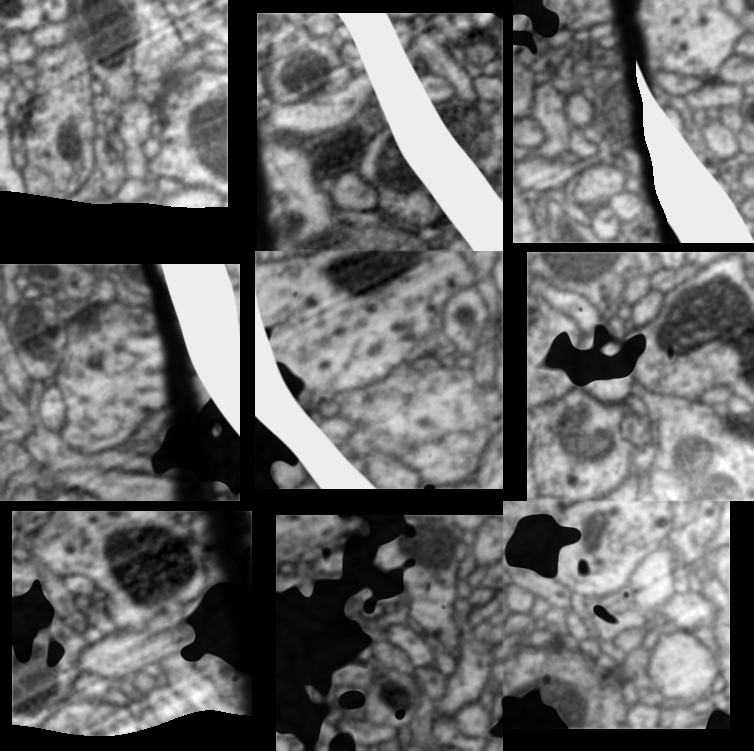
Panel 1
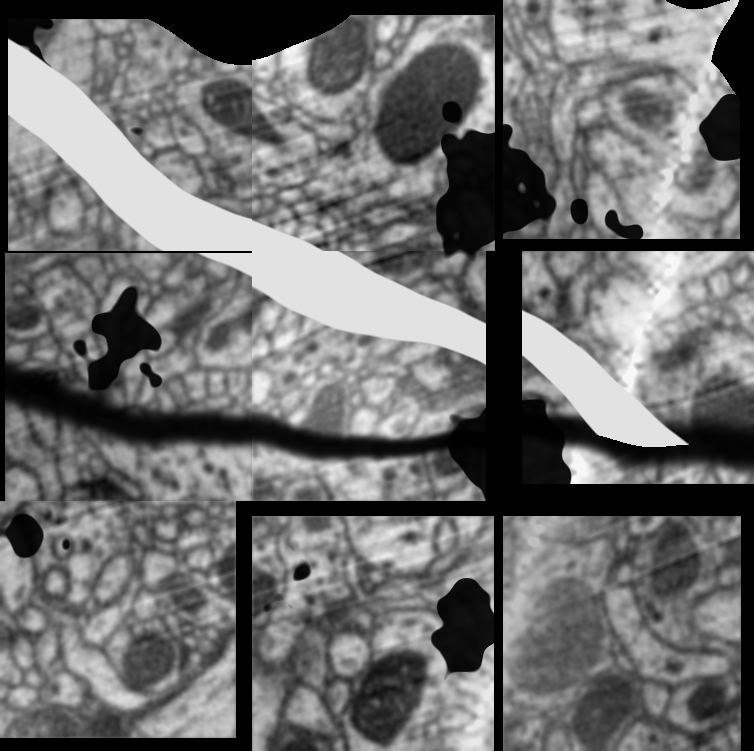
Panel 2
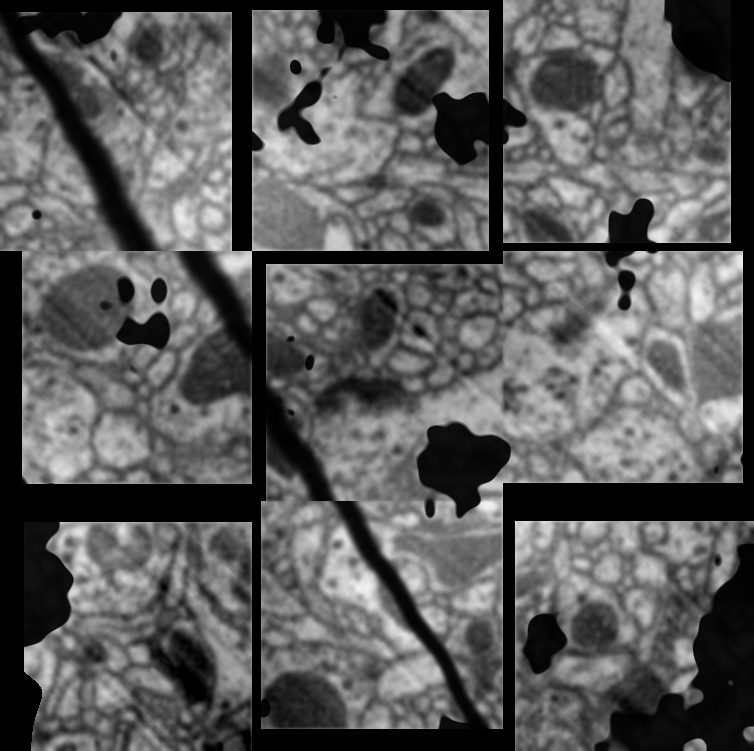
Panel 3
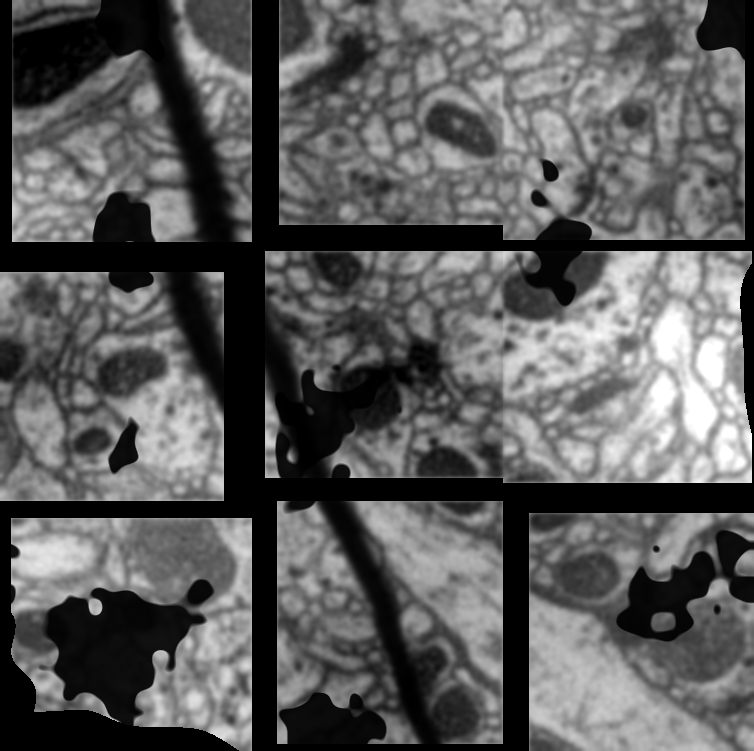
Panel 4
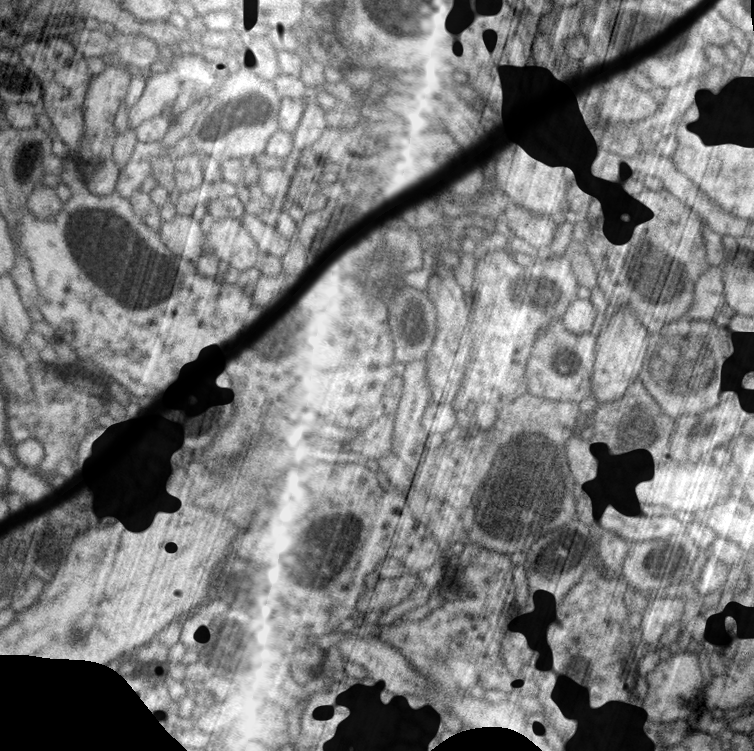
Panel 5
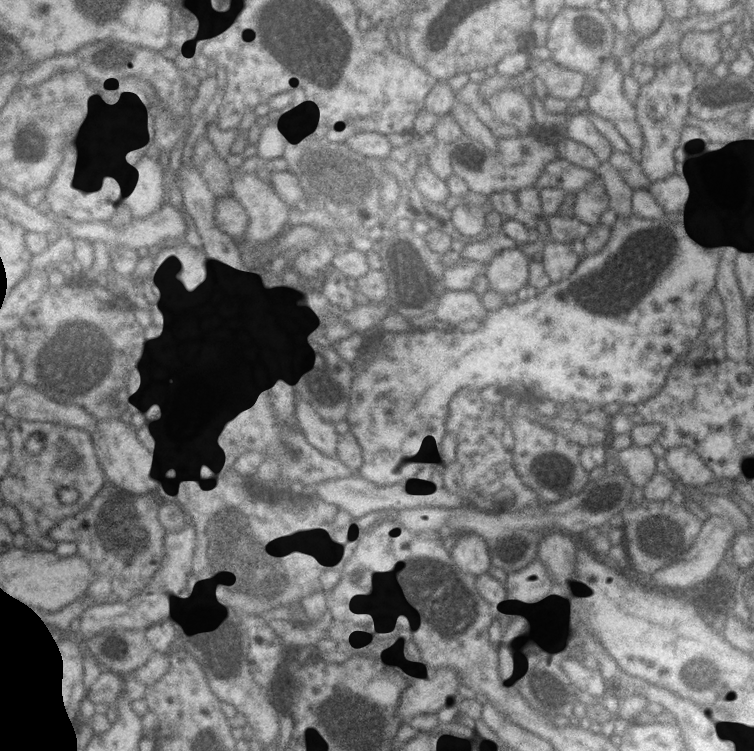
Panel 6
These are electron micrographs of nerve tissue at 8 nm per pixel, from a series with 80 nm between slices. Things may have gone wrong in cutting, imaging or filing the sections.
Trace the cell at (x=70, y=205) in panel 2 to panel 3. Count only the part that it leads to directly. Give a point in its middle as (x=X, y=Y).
(x=616, y=82)

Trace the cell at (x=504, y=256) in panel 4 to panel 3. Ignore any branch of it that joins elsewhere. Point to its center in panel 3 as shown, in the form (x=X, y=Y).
(x=508, y=302)

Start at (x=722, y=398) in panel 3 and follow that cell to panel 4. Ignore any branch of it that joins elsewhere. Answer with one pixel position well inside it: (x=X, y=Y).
(x=710, y=361)

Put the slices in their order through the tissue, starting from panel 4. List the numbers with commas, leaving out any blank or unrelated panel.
4, 5, 2, 6, 1, 3

